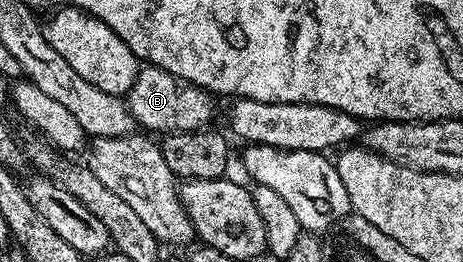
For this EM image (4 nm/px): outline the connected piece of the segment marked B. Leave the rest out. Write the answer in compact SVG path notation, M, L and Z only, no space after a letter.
M143 66L126 94L127 111L139 125L158 131L196 131L201 130L212 111L207 103L209 94L199 87L181 83L174 75L159 67Z

